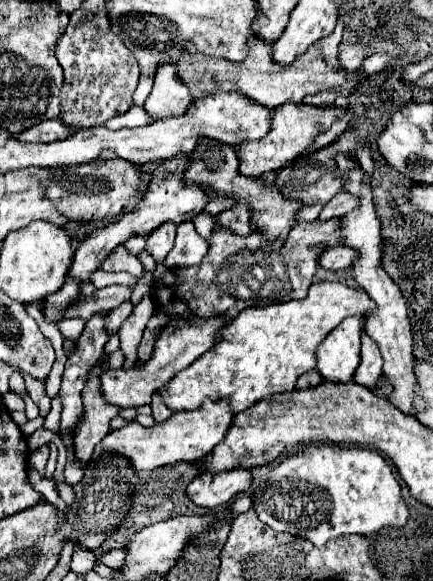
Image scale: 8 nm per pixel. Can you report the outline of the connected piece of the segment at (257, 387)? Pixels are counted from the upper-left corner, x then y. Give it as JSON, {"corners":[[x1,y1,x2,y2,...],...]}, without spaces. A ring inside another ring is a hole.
{"corners":[[315,283,309,287,309,295,301,301,287,301,287,303,275,303,267,307,249,307,243,309,233,321,229,321,215,337,213,347,203,353,195,363,191,363,187,369,179,371,175,377,169,379,159,389,159,395,163,397,163,403,173,411,191,411,199,409,203,399,209,397,213,401,227,399,229,407,233,409,233,415,249,409,257,401,271,397,275,393,289,393,295,391,295,381,305,371,315,369,315,349,317,345,329,335,331,329,335,329,345,317,351,315,365,315,373,311,375,305,361,289,351,289,343,283]]}

